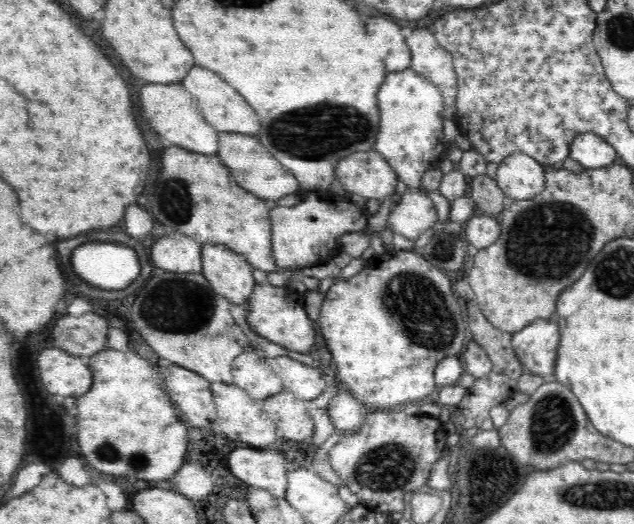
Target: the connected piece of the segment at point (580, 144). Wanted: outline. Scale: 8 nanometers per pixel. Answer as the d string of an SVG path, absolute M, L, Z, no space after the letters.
M590 132L576 135L570 142L569 157L585 168L599 168L618 161L613 147Z

